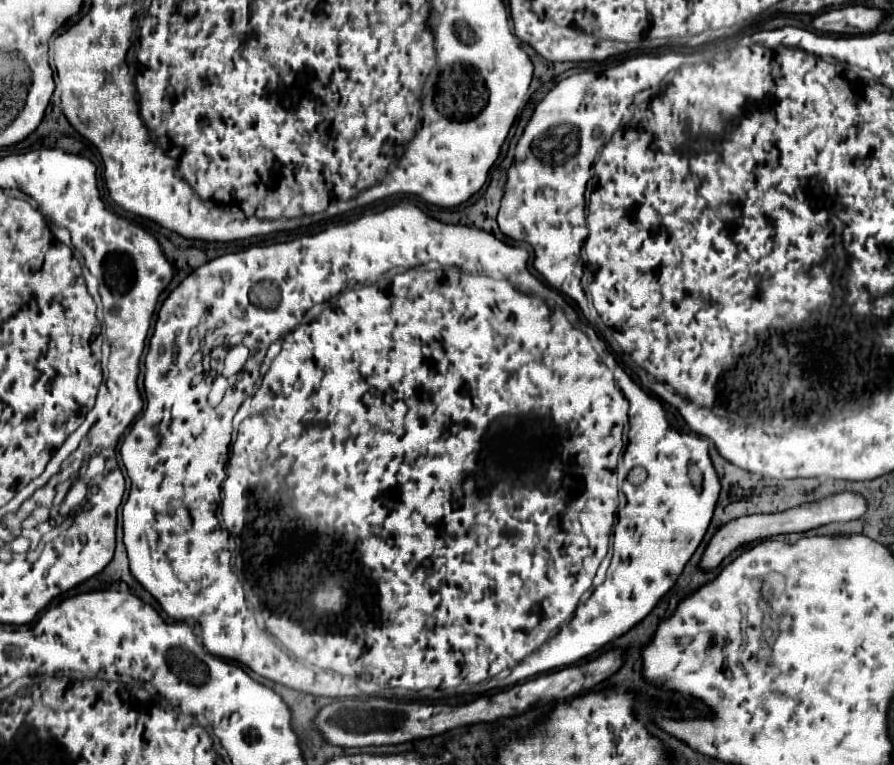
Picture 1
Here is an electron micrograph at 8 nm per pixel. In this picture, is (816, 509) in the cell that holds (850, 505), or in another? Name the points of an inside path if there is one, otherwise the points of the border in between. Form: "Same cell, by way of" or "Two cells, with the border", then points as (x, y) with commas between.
Same cell, by way of (833, 504)

